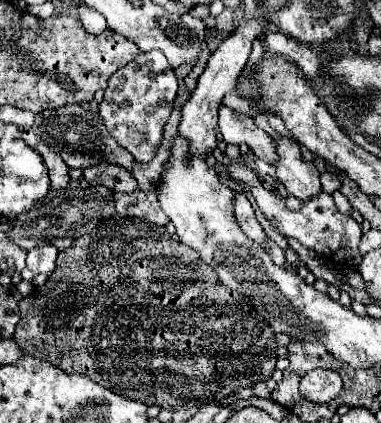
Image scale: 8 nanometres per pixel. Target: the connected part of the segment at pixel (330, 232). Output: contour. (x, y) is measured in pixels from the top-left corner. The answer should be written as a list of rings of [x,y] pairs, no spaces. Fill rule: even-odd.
[[[239,161],[239,163],[233,163],[227,167],[227,175],[229,179],[239,179],[241,183],[247,183],[253,197],[255,197],[255,203],[259,205],[259,209],[269,217],[271,225],[285,237],[295,237],[301,245],[305,245],[307,249],[313,249],[317,255],[321,255],[323,261],[329,259],[329,263],[333,265],[343,265],[345,261],[349,261],[351,257],[355,257],[359,253],[359,241],[361,241],[361,225],[357,225],[357,221],[353,217],[347,217],[343,215],[335,203],[333,203],[333,197],[329,193],[321,193],[317,197],[313,197],[311,201],[303,203],[303,209],[301,211],[289,211],[285,207],[285,199],[279,195],[279,193],[271,193],[269,189],[265,189],[253,167],[249,167],[247,163]]]

